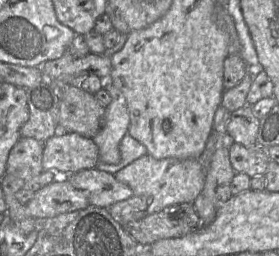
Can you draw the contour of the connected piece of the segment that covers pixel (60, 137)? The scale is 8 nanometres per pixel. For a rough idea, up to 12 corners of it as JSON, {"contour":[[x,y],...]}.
{"contour":[[56,127],[42,167],[76,172],[96,167],[92,138]]}

